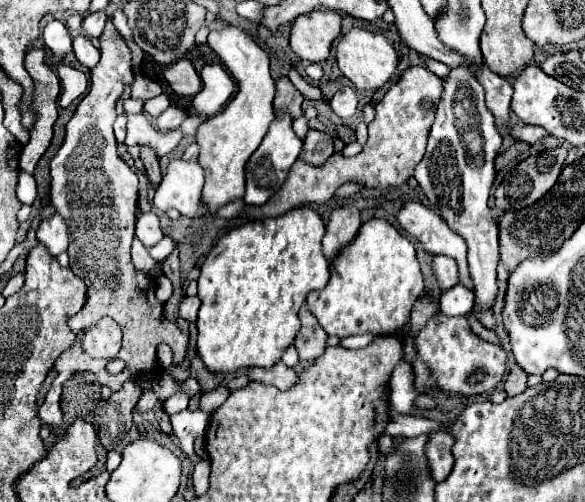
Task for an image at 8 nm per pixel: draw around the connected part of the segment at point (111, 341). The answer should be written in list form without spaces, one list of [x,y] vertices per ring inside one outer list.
[[[114,320],[100,322],[100,326],[92,326],[82,334],[82,348],[92,356],[92,358],[106,358],[114,360],[122,342],[122,332],[120,326]]]

